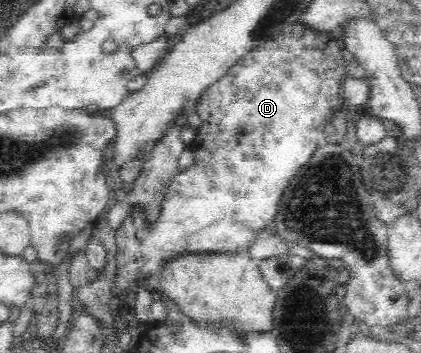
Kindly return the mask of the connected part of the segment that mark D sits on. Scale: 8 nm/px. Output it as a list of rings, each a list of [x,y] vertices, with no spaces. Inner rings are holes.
[[[299,21],[245,52],[221,79],[201,94],[196,113],[202,124],[189,146],[195,154],[193,165],[185,170],[177,169],[166,188],[155,223],[148,221],[145,204],[135,204],[129,217],[116,230],[113,293],[121,306],[129,299],[131,289],[148,287],[149,279],[160,277],[169,261],[185,255],[242,253],[249,250],[257,235],[271,229],[285,187],[325,142],[324,125],[335,109],[343,105],[340,85],[347,75],[343,49],[333,33],[315,31]]]

